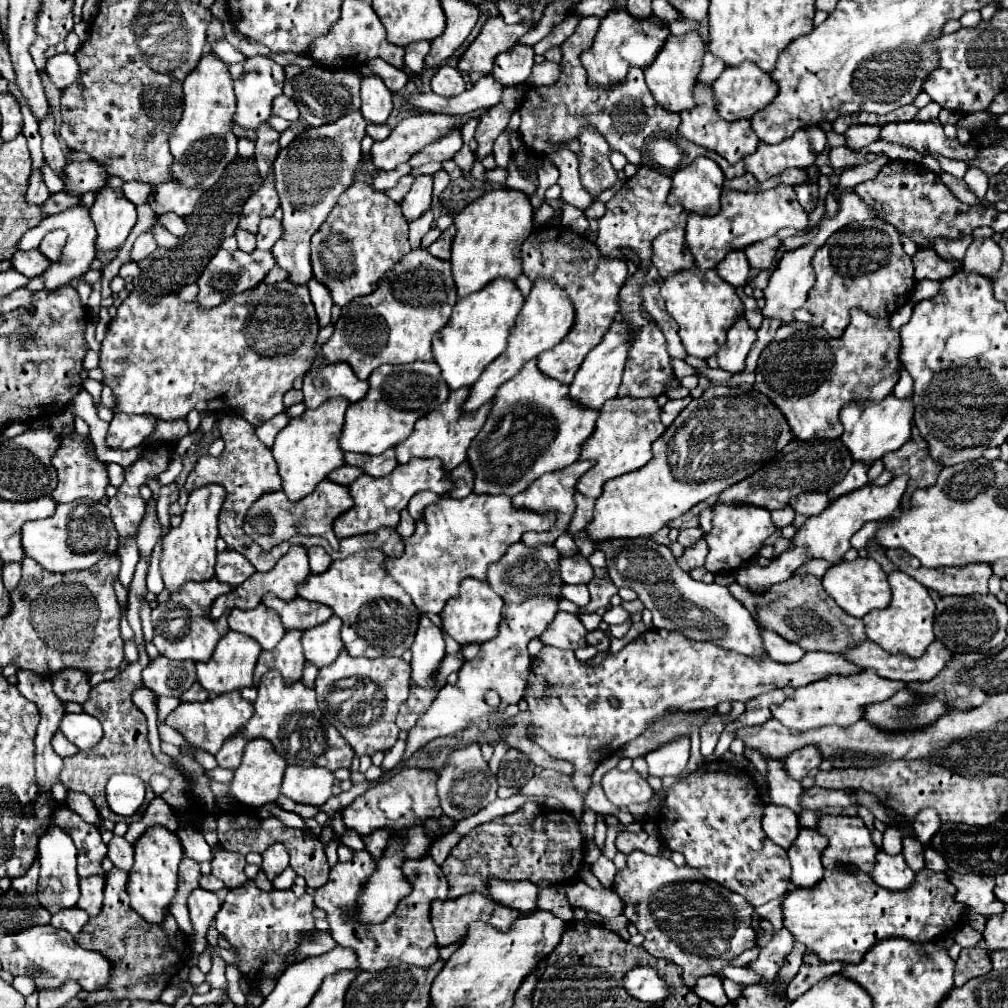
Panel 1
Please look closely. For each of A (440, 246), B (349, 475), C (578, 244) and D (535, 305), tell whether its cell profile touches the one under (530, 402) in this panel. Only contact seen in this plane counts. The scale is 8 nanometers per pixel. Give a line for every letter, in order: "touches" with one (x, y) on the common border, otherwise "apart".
A: apart
B: apart
C: touches (548, 375)
D: touches (511, 377)

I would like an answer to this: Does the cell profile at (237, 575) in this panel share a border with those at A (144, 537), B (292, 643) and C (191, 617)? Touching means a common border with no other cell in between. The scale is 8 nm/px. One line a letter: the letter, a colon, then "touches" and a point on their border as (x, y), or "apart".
A: apart
B: apart
C: touches (223, 581)

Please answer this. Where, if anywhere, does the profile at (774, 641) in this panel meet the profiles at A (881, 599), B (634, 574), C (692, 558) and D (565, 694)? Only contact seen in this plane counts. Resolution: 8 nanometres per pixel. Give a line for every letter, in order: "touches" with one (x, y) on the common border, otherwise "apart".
A: apart
B: touches (761, 640)
C: apart
D: touches (785, 662)

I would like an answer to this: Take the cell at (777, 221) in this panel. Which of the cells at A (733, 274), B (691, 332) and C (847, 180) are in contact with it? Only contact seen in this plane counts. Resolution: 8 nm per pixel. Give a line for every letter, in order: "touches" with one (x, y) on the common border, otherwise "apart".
A: touches (726, 255)
B: touches (703, 269)
C: apart

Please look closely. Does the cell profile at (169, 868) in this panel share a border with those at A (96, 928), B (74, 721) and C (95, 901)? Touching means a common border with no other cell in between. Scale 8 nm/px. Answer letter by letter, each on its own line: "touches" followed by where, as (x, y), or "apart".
A: touches (136, 911)
B: apart
C: apart

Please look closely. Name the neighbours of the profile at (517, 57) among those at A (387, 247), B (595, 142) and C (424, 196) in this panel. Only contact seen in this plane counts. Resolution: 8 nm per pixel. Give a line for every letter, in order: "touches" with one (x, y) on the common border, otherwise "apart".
A: apart
B: apart
C: apart

